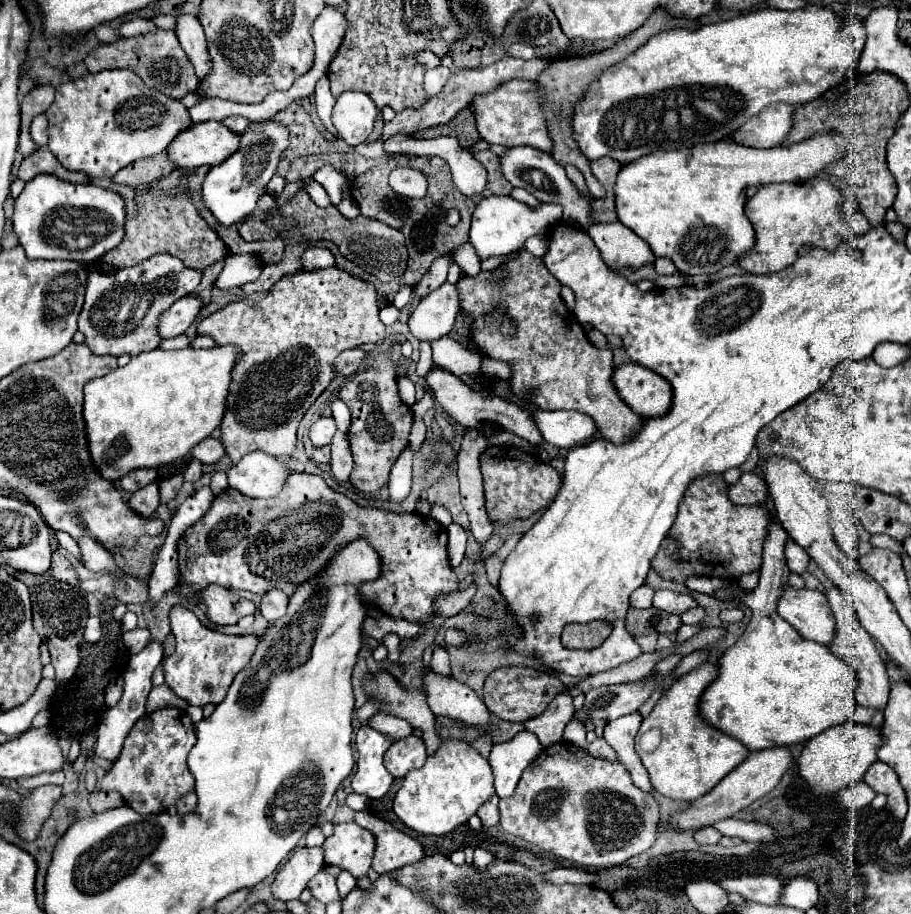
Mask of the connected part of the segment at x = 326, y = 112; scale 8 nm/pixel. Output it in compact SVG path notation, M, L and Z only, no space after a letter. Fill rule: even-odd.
M321 77L317 81L317 87L315 87L315 107L317 107L317 115L319 119L323 121L323 125L331 131L331 133L338 138L338 132L336 129L333 129L331 125L331 109L335 105L335 97L331 95L329 91L329 81L327 77Z

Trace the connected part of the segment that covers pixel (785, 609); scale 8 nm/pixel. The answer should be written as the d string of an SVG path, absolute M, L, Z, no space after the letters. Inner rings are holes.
M787 587L777 611L801 637L829 645L835 639L835 617L825 593Z

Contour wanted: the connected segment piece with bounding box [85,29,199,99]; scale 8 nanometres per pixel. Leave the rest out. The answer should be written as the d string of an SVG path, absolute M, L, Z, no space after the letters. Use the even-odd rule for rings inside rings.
M155 29L151 33L143 33L127 39L119 37L115 43L103 43L85 55L85 65L91 73L103 71L103 69L115 69L115 67L129 69L135 75L139 75L147 87L159 89L161 93L173 99L181 99L187 93L193 93L199 85L193 63L181 49L179 39L175 37L173 31L163 31L163 29Z

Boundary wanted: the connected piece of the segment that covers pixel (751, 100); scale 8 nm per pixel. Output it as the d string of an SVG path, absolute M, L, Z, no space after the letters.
M807 5L797 11L759 9L727 21L697 29L665 29L617 65L607 67L579 95L569 117L573 139L587 159L611 157L631 163L657 149L691 147L707 141L729 139L747 119L761 113L769 103L809 103L843 81L843 73L855 65L863 49L863 23L843 21L825 7Z

